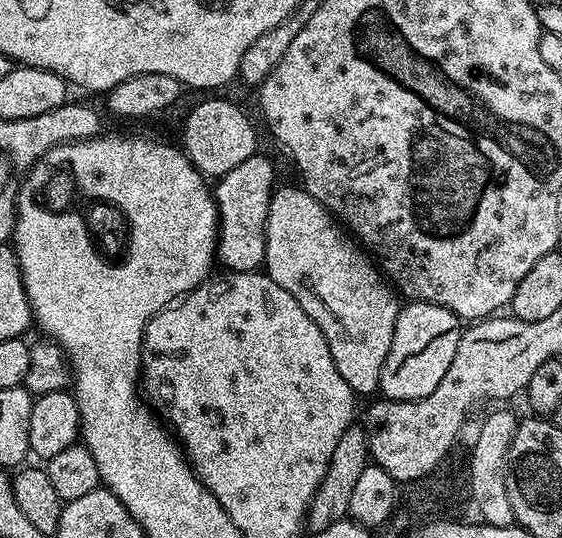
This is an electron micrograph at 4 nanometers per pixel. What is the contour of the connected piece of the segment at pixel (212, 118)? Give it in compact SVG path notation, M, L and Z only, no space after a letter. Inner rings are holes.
M205 99L189 111L180 142L195 169L206 177L220 177L231 173L235 165L247 161L247 157L258 154L257 131L253 123L229 99Z

